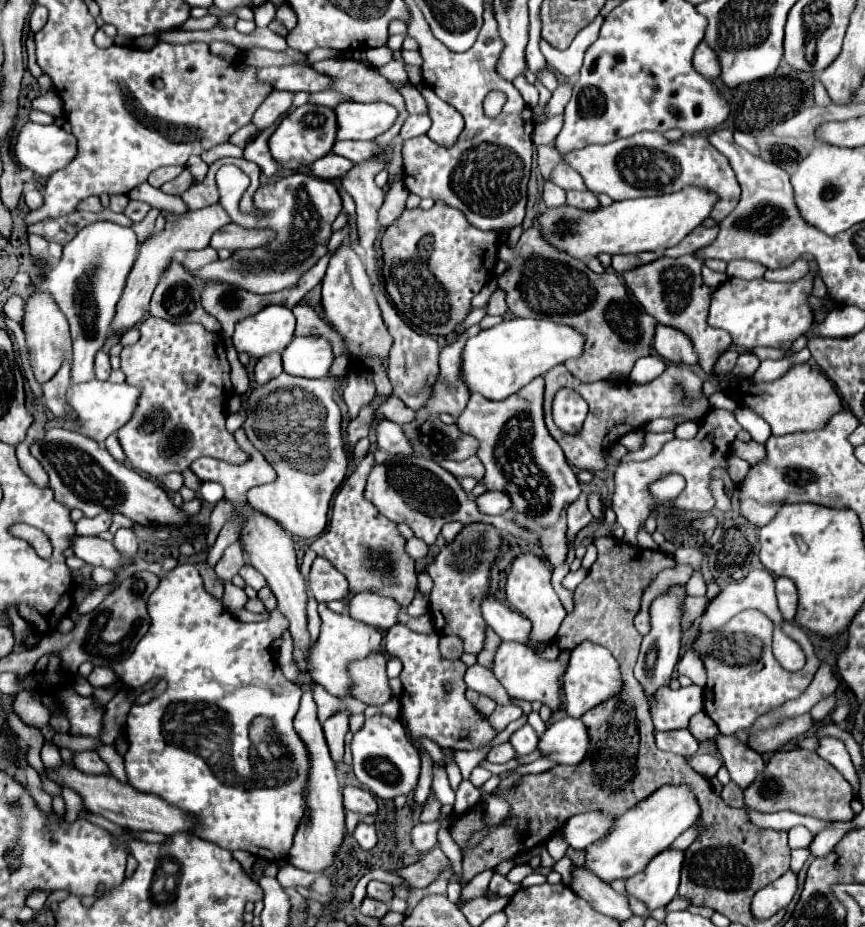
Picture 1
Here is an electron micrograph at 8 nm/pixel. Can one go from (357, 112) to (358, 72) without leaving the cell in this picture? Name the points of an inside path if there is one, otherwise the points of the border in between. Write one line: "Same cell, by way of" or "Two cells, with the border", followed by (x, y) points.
Two cells, with the border (352, 100), (356, 102), (384, 101), (389, 103), (389, 105), (394, 105), (399, 110), (396, 123), (375, 140)

